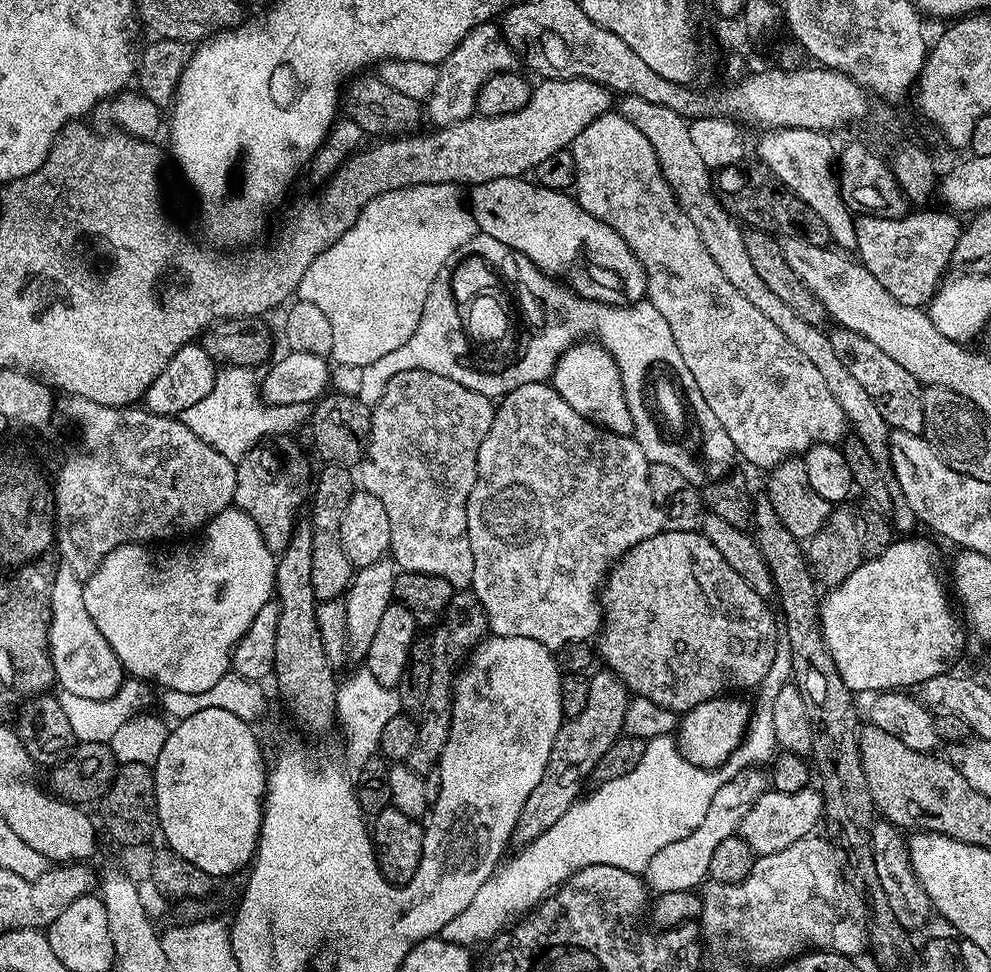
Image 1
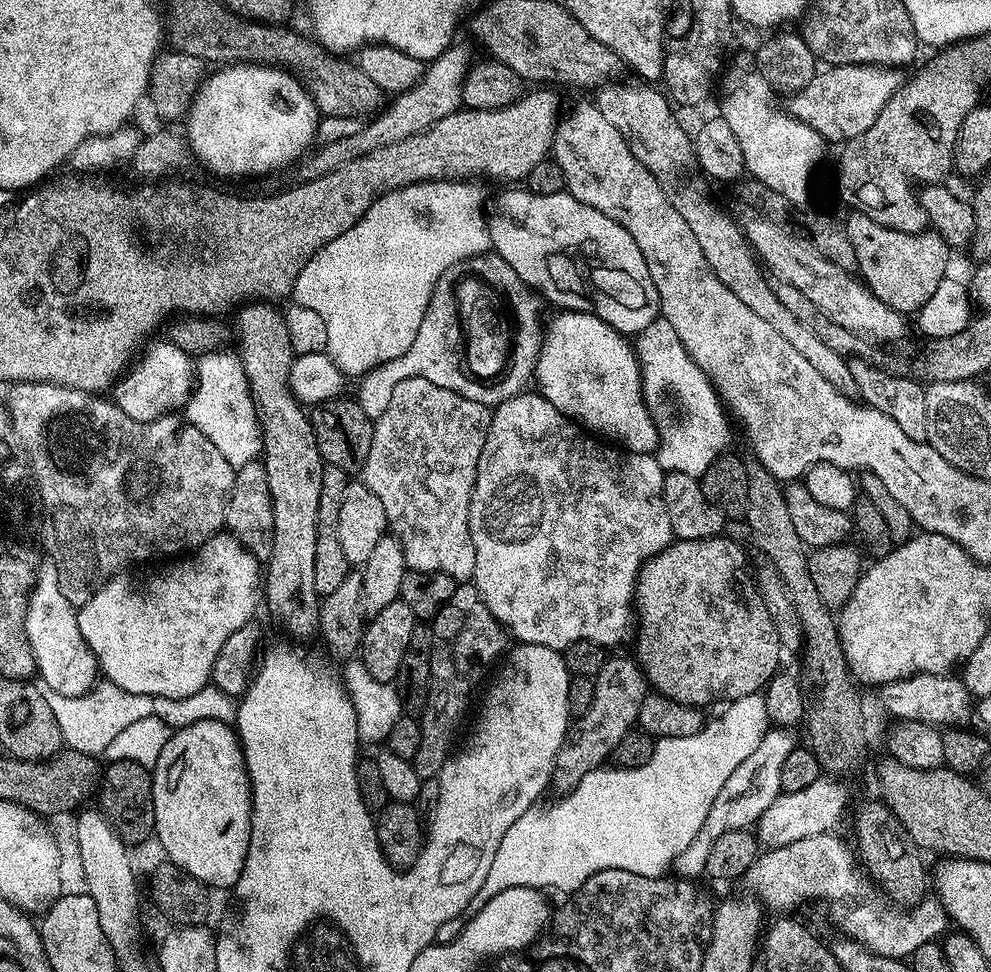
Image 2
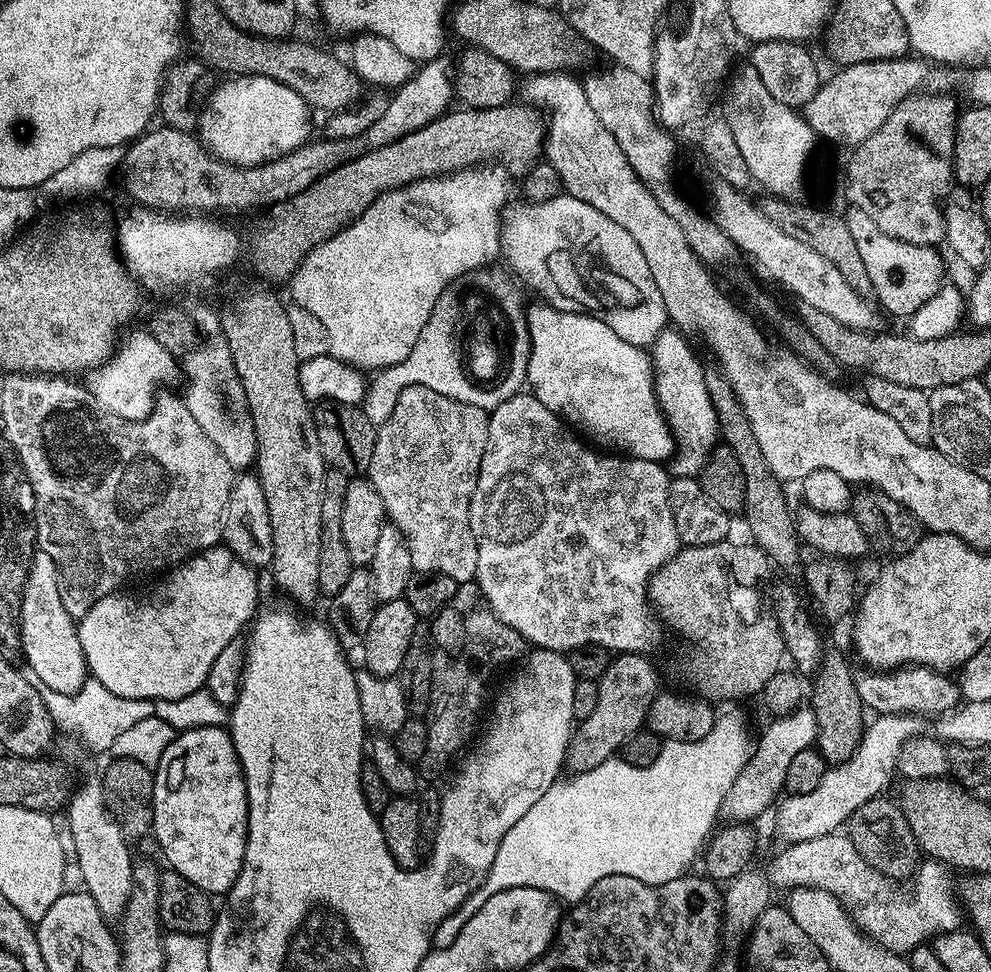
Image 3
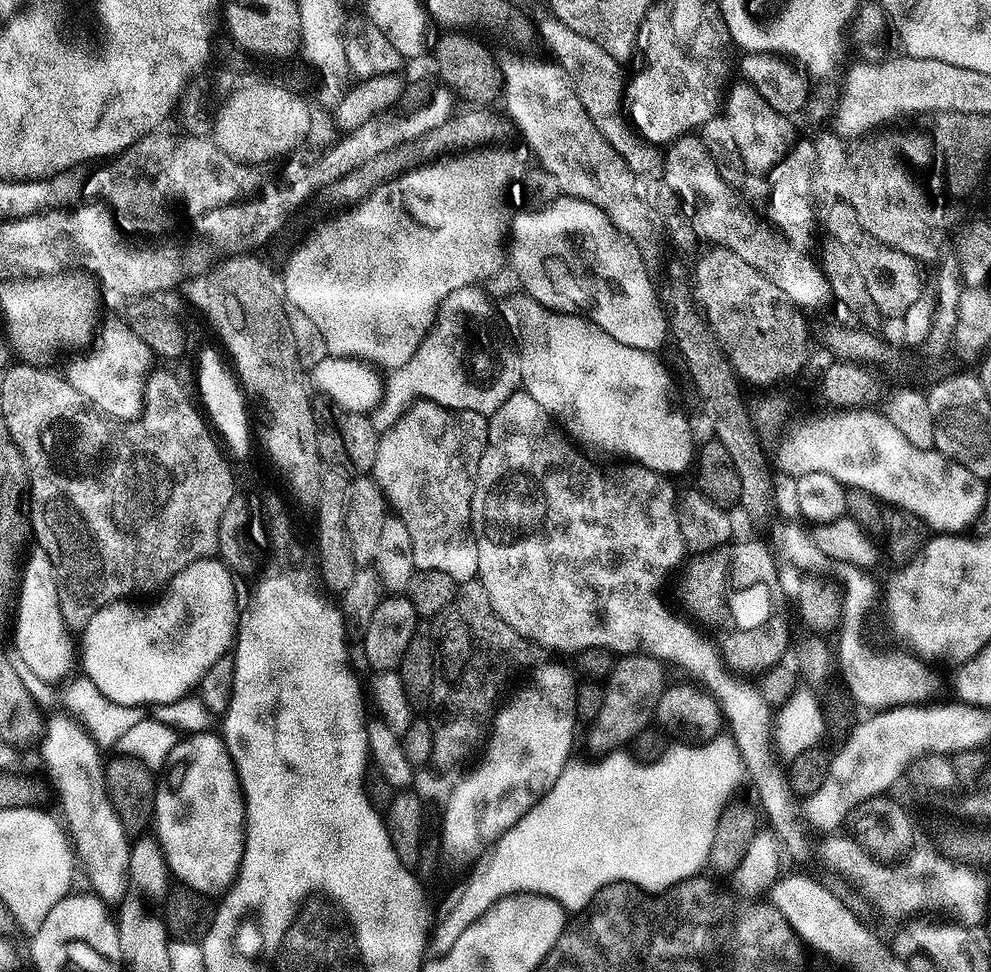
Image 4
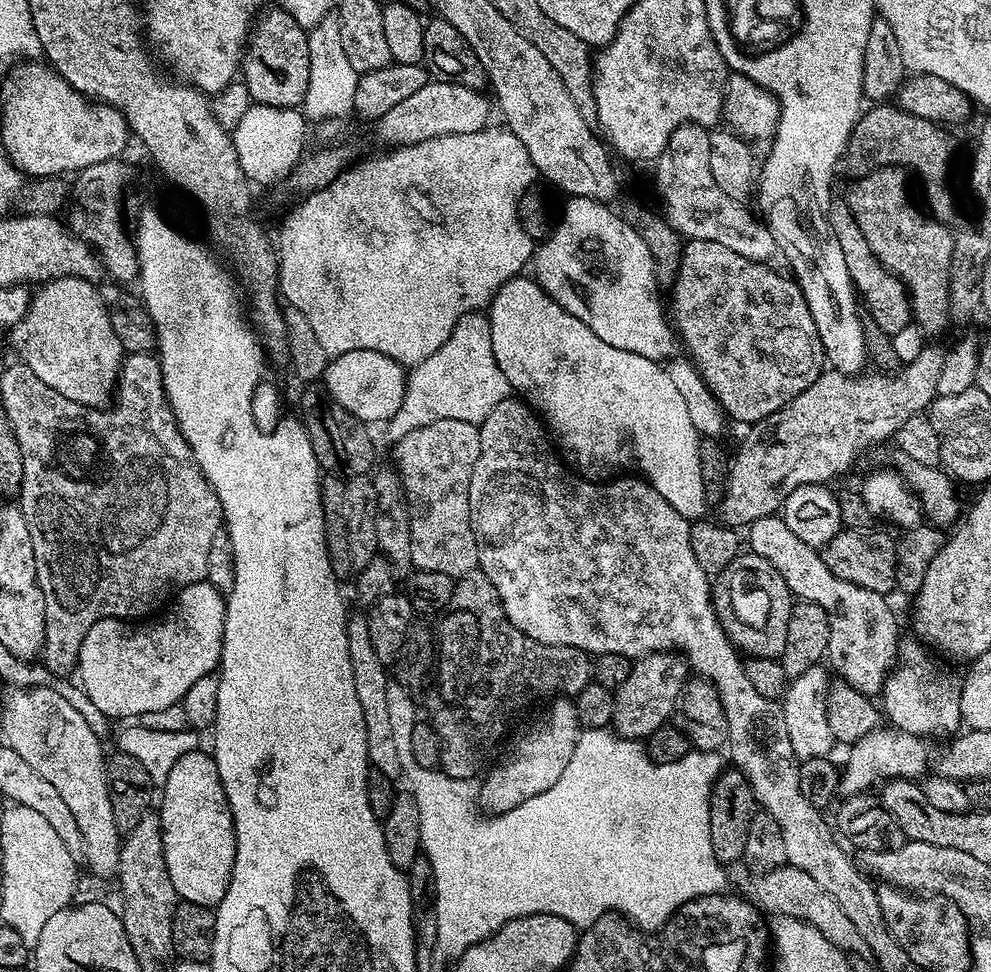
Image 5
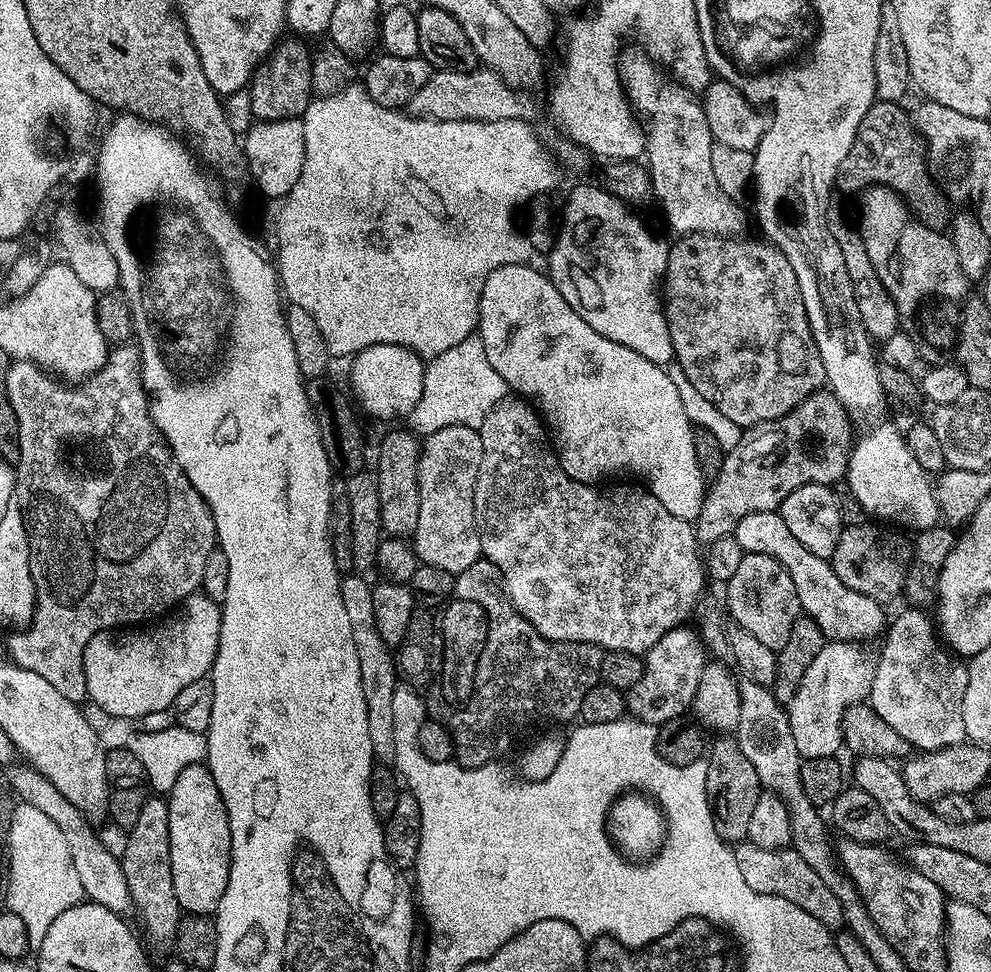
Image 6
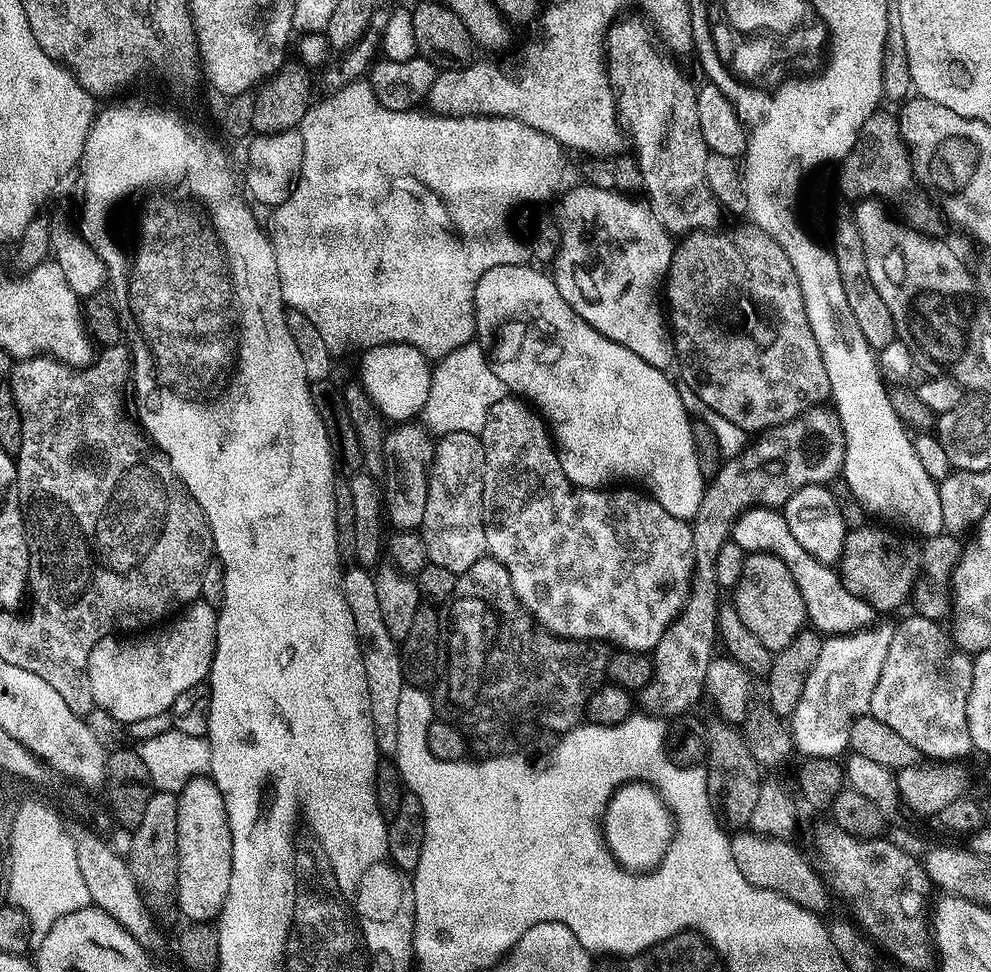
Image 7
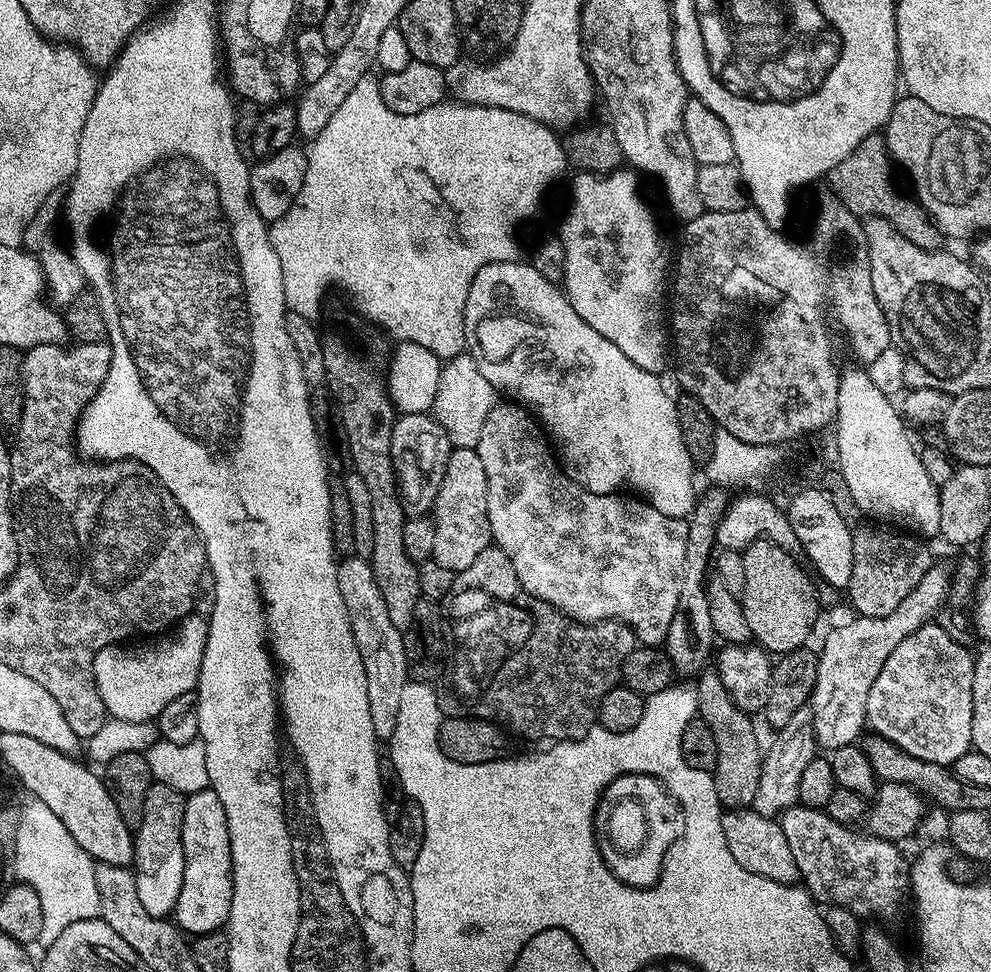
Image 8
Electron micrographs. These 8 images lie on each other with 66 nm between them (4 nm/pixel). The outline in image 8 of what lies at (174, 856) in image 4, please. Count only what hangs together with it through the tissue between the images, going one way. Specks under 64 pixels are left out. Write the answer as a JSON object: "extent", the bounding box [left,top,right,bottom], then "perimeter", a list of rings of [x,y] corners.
{"extent":[174,787,232,938],"perimeter":[[[211,787],[185,799],[182,846],[184,877],[182,890],[174,905],[175,923],[181,932],[192,938],[221,931],[227,925],[232,901],[232,851],[226,810],[222,810],[222,802],[219,801],[218,794],[212,792]]]}

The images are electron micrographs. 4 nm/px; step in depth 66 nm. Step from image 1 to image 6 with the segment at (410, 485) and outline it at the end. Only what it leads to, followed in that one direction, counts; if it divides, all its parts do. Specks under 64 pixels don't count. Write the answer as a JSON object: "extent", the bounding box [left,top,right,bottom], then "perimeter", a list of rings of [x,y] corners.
{"extent":[414,426,482,574],"perimeter":[[[448,426],[423,437],[418,470],[418,526],[414,537],[421,564],[438,566],[459,574],[481,559],[480,532],[476,528],[474,486],[482,462],[479,431],[466,426]]]}

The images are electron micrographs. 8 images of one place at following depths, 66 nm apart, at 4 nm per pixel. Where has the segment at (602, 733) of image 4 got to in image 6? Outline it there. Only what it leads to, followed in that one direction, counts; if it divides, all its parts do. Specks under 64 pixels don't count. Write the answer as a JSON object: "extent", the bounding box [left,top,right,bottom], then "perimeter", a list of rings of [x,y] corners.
{"extent":[626,626,706,726],"perimeter":[[[688,626],[671,628],[643,657],[642,678],[626,692],[626,708],[644,724],[659,726],[668,720],[679,720],[689,711],[698,692],[698,681],[706,663],[706,645],[701,633]]]}

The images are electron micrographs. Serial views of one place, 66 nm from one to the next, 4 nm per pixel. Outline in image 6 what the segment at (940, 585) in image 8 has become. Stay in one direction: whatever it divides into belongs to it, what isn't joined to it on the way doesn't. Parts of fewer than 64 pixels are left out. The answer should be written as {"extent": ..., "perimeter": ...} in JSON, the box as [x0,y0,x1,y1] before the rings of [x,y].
{"extent":[786,642,876,757],"perimeter":[[[826,642],[822,650],[818,650],[814,662],[810,662],[806,674],[802,674],[802,682],[786,711],[794,742],[805,753],[835,757],[836,751],[842,748],[844,713],[853,704],[862,704],[869,699],[876,665],[872,660],[868,661],[867,654],[860,648],[863,647],[856,642]]]}

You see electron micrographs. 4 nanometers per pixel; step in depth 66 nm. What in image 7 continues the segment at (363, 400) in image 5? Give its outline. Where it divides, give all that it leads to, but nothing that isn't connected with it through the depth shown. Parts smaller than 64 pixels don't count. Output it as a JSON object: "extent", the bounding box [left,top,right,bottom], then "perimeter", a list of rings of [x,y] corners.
{"extent":[358,344,433,422],"perimeter":[[[379,344],[367,349],[363,353],[364,358],[360,362],[360,377],[358,382],[367,393],[372,405],[379,410],[381,416],[388,422],[412,422],[423,413],[426,406],[426,398],[430,398],[430,382],[432,381],[433,365],[429,357],[422,354],[409,344]]]}

